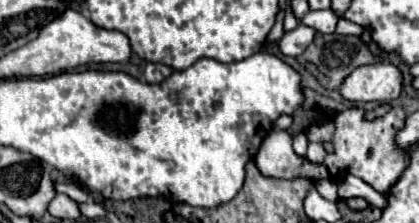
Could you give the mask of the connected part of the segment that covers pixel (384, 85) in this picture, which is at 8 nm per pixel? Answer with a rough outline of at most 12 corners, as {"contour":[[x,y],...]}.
{"contour":[[395,64],[353,70],[341,96],[389,104],[401,96],[403,72]]}

